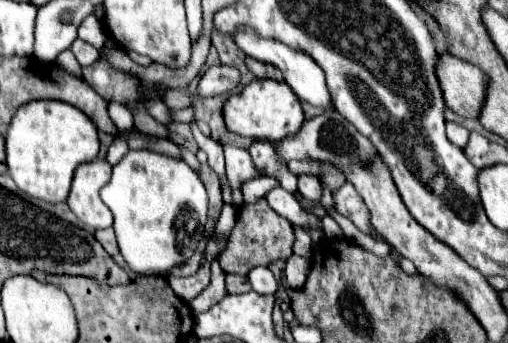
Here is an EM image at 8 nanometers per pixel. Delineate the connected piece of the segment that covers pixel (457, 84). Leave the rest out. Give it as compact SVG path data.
M440 54L436 78L440 82L446 108L464 118L478 118L484 102L484 86L488 84L488 78L478 66L450 54Z

